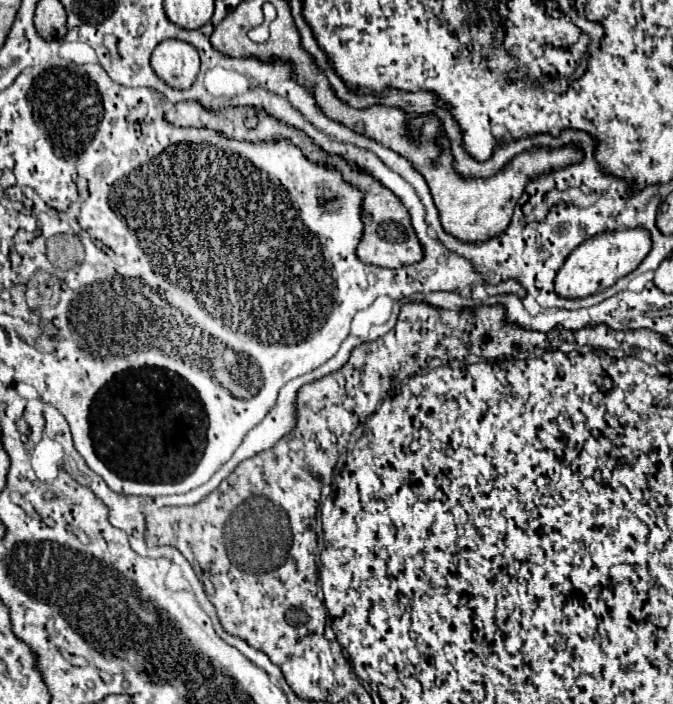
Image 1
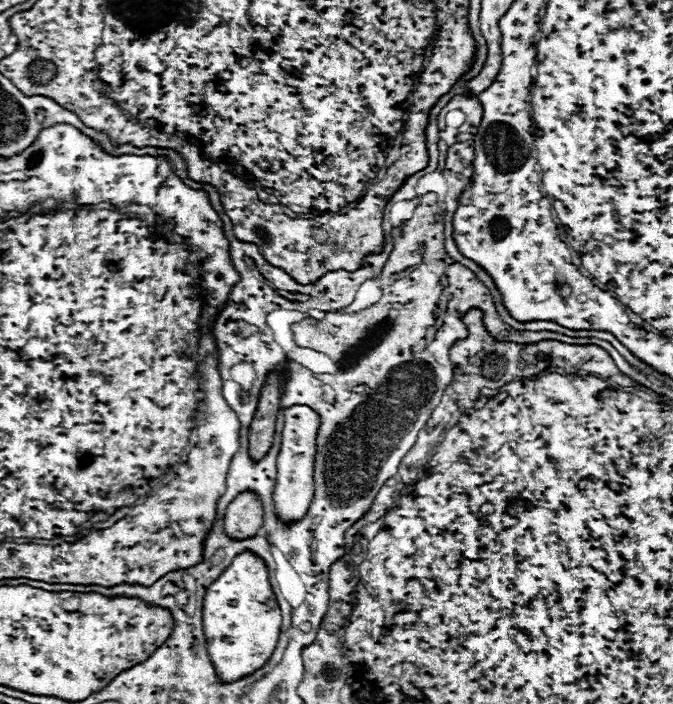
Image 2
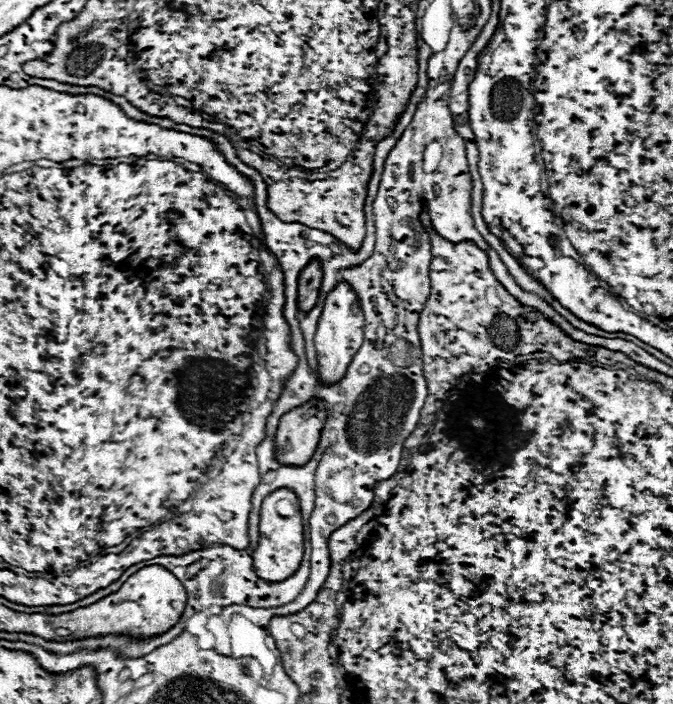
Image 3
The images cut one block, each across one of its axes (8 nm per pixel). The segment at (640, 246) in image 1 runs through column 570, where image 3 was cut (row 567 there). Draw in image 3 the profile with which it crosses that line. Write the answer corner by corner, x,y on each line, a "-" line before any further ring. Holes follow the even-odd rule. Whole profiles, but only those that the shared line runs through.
280,488
264,498
260,510
260,524
258,524
258,548
252,552
252,566
256,576
268,582
280,582
292,576
302,560
304,554
304,530
302,530
302,516
298,498
292,490

